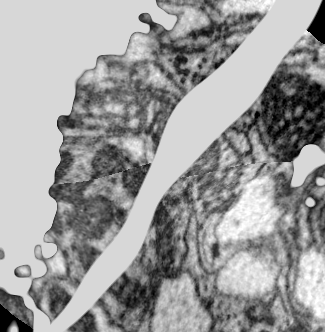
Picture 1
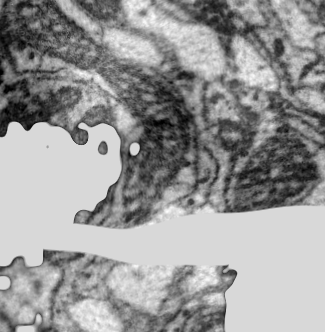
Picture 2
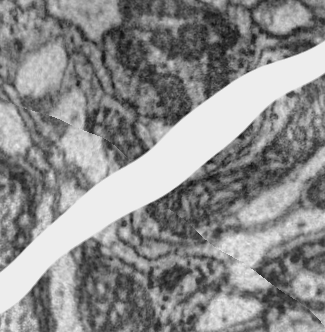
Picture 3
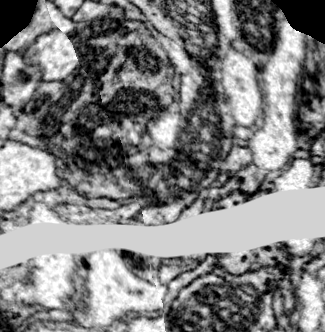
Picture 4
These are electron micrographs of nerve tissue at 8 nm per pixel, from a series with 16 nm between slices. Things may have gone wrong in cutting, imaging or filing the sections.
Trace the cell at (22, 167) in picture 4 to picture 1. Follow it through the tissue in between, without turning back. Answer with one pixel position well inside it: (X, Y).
(178, 319)

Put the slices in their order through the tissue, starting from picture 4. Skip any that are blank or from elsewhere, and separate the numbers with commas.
4, 2, 3, 1

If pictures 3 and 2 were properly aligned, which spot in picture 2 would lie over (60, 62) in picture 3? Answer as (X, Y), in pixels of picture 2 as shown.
(89, 305)

